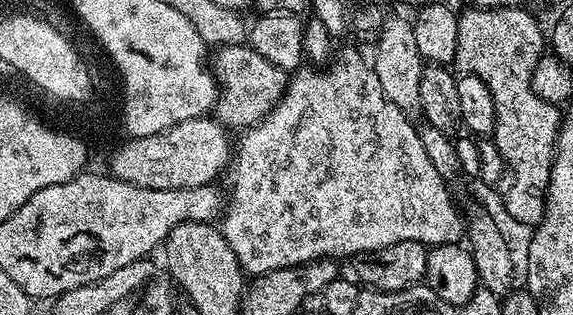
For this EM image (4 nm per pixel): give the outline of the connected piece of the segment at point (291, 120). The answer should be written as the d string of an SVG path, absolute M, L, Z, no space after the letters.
M346 50L342 55L339 53L325 68L306 64L293 71L282 92L282 99L255 126L249 127L241 135L242 143L236 146L236 161L232 166L234 191L229 191L228 207L221 219L220 229L224 240L228 240L228 248L236 252L236 260L240 260L243 271L247 275L257 276L289 266L303 266L305 262L317 262L319 258L343 260L349 254L365 256L392 244L400 244L400 240L425 242L427 247L445 242L461 243L464 238L464 218L459 207L457 210L450 199L451 187L440 176L440 172L436 172L432 160L428 160L428 152L424 152L424 144L420 144L418 126L406 118L409 118L407 111L396 108L396 104L384 96L384 88L380 88L380 80L376 80L373 65L367 59L365 62L354 50Z

